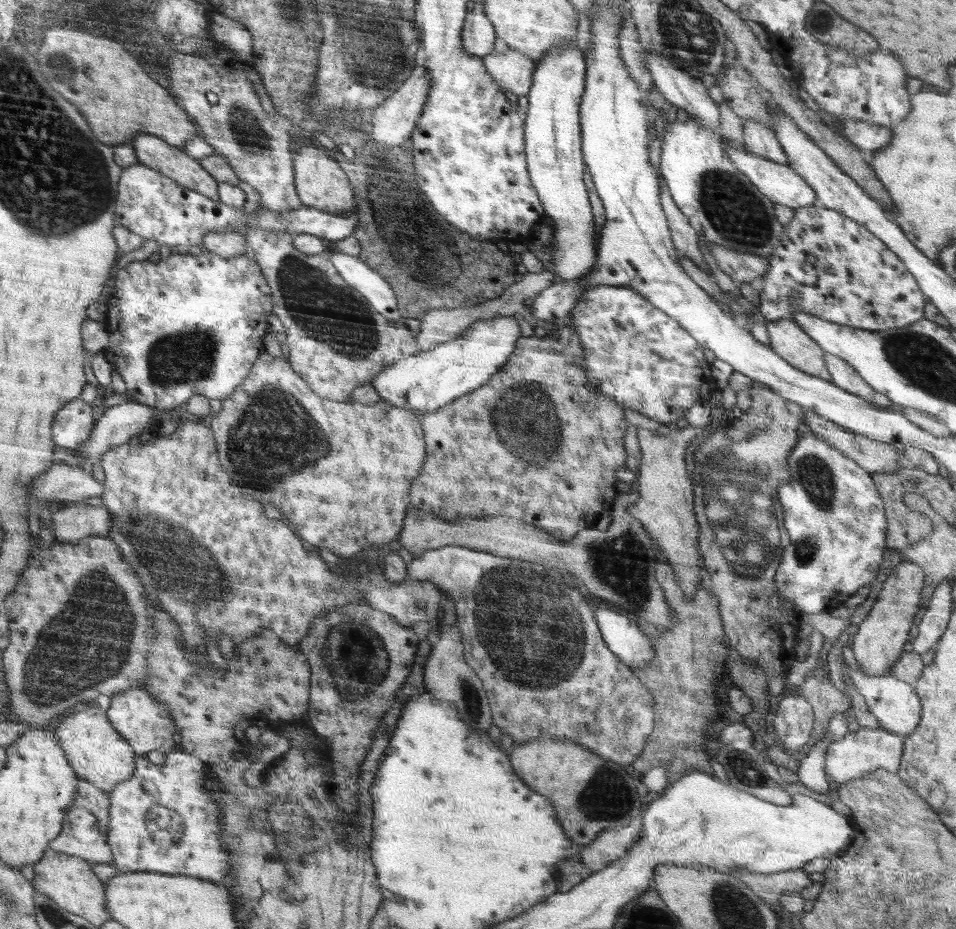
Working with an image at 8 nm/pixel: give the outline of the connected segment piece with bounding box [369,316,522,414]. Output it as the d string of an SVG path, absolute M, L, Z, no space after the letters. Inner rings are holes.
M513 316L478 321L456 340L436 345L434 349L421 350L414 357L387 366L369 385L374 387L382 401L392 406L406 407L421 414L434 412L486 385L514 352L521 335Z

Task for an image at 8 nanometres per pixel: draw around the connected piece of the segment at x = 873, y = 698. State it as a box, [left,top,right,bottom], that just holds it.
[848,668,921,737]

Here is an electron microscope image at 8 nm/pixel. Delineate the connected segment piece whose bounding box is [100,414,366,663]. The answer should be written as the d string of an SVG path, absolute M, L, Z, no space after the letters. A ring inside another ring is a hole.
M178 414L175 419L177 420L177 429L172 434L162 436L154 430L153 439L145 444L133 446L126 443L118 445L101 456L100 463L105 472L105 481L103 483L104 492L100 498L102 498L102 505L110 512L111 529L108 537L115 540L116 546L119 546L120 554L124 555L132 568L136 570L136 574L140 575L149 605L157 611L166 611L181 628L179 645L187 652L193 663L197 661L200 655L208 657L205 653L204 634L208 634L208 638L218 647L216 643L218 634L228 636L237 645L266 629L274 631L285 643L294 646L298 645L300 640L310 633L312 622L316 618L324 618L324 615L334 609L335 606L347 605L348 603L365 603L366 598L361 598L361 592L359 592L356 581L341 580L340 577L330 571L327 562L318 556L318 552L316 556L314 556L314 552L308 554L304 548L305 544L302 544L302 540L288 528L287 522L270 520L262 514L264 512L262 503L248 497L247 492L238 486L231 475L223 469L222 463L218 462L218 443L210 428L198 423L197 417L188 416L187 420L186 415Z

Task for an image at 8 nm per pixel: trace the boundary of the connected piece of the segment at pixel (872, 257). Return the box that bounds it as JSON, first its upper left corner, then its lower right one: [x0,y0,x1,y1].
[757,203,928,331]

